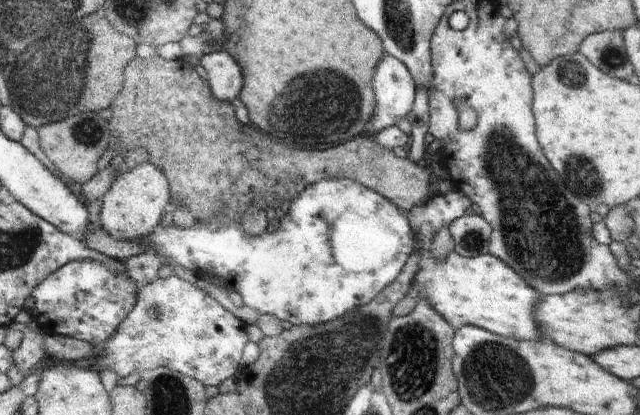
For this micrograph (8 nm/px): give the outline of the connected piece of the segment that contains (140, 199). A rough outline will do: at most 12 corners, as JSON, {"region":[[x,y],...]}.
{"region":[[144,162],[115,177],[101,226],[147,238],[170,208],[170,182]]}

